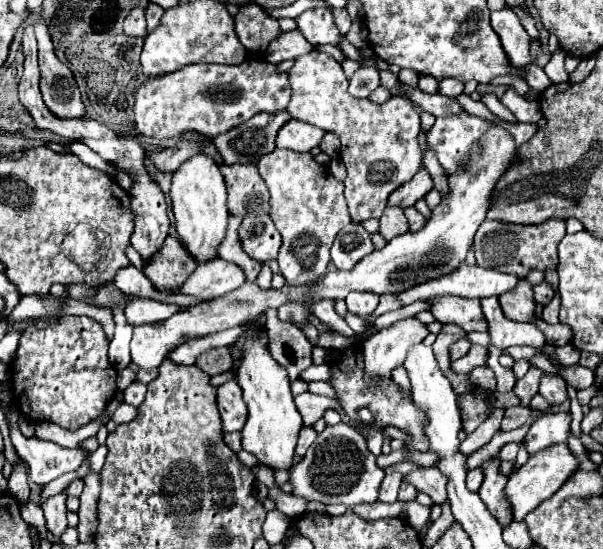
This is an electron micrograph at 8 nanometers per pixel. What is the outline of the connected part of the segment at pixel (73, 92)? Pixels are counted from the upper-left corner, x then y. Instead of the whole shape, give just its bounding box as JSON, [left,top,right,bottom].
[35,23,85,119]

